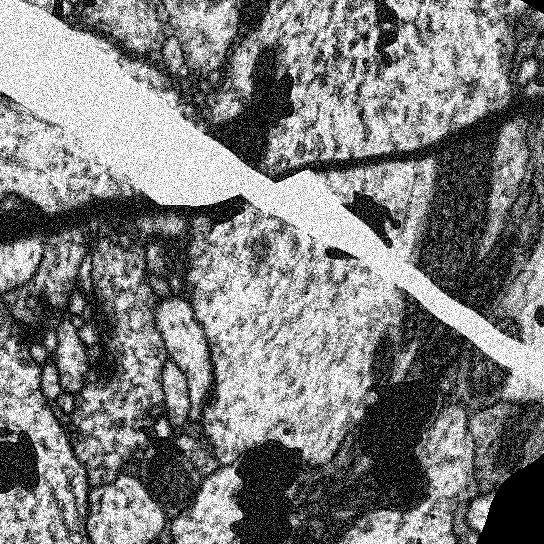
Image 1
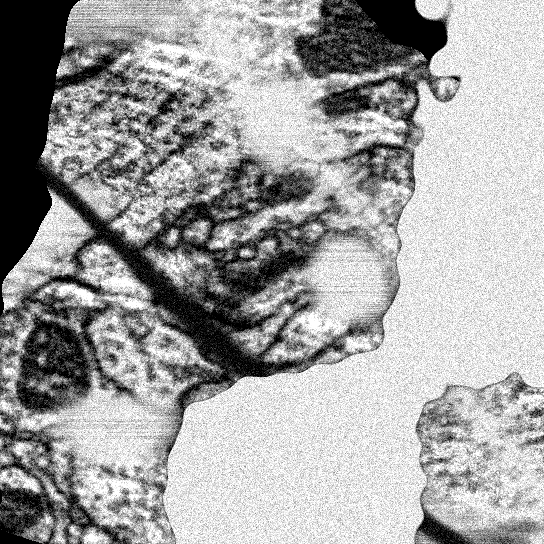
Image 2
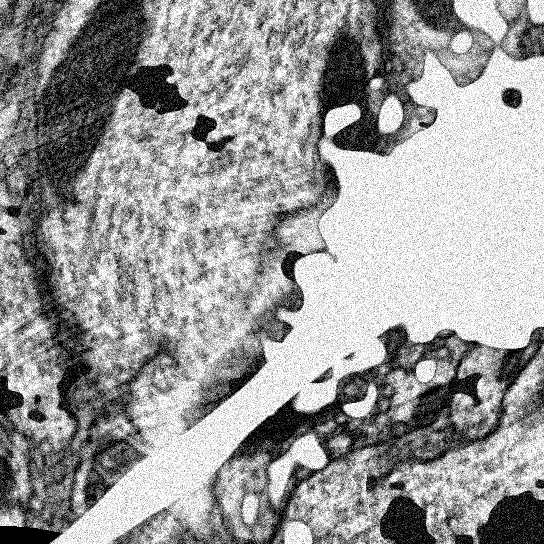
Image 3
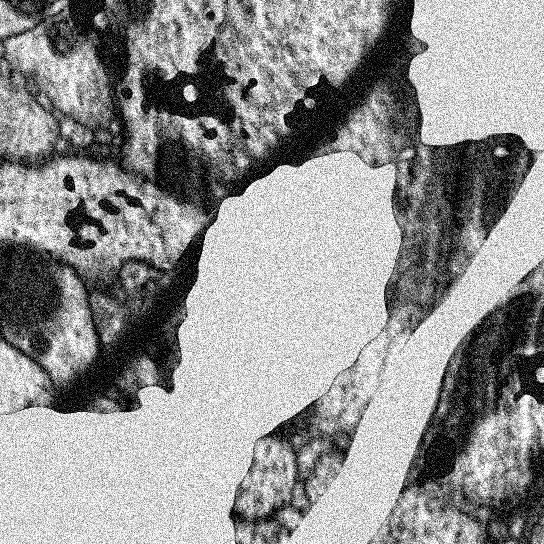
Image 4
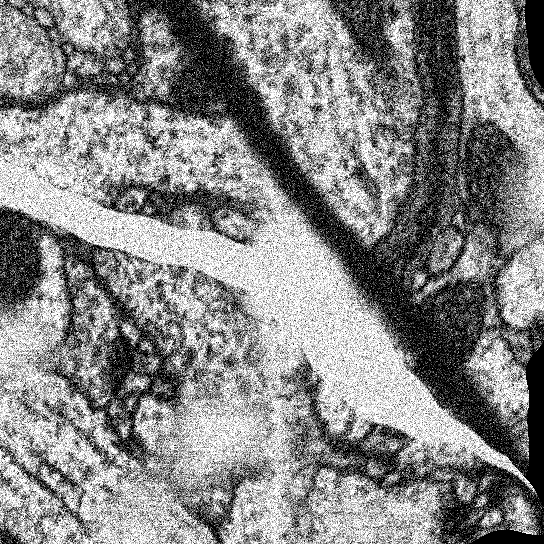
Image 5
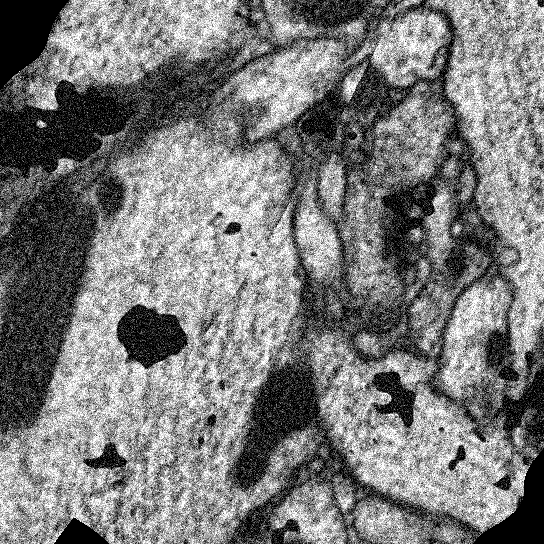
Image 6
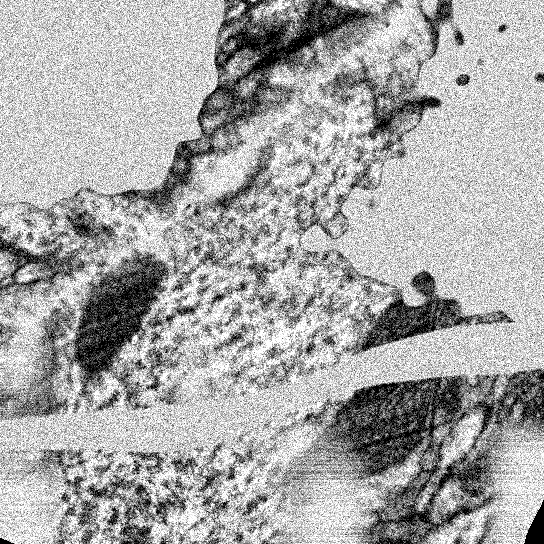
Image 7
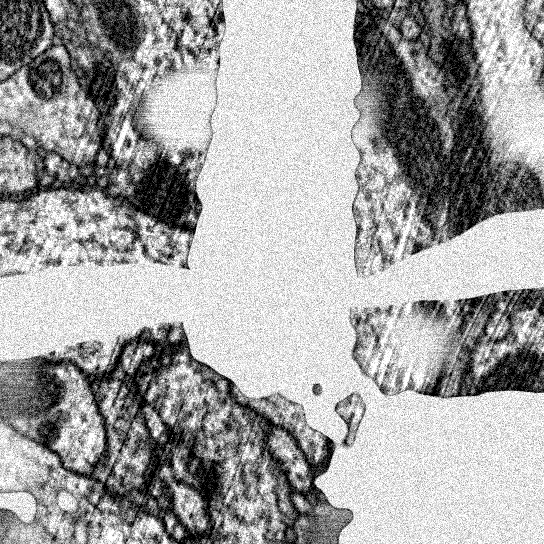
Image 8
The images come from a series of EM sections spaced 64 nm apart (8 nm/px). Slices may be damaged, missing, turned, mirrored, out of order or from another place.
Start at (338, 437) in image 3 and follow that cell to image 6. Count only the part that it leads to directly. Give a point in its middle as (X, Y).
(456, 145)

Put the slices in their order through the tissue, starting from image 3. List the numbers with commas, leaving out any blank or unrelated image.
3, 7, 2, 6, 1, 8, 4, 5

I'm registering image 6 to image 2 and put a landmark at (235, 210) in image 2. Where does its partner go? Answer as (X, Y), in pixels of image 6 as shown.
(456, 213)

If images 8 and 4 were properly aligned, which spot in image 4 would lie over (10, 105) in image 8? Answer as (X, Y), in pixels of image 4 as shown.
(25, 60)

